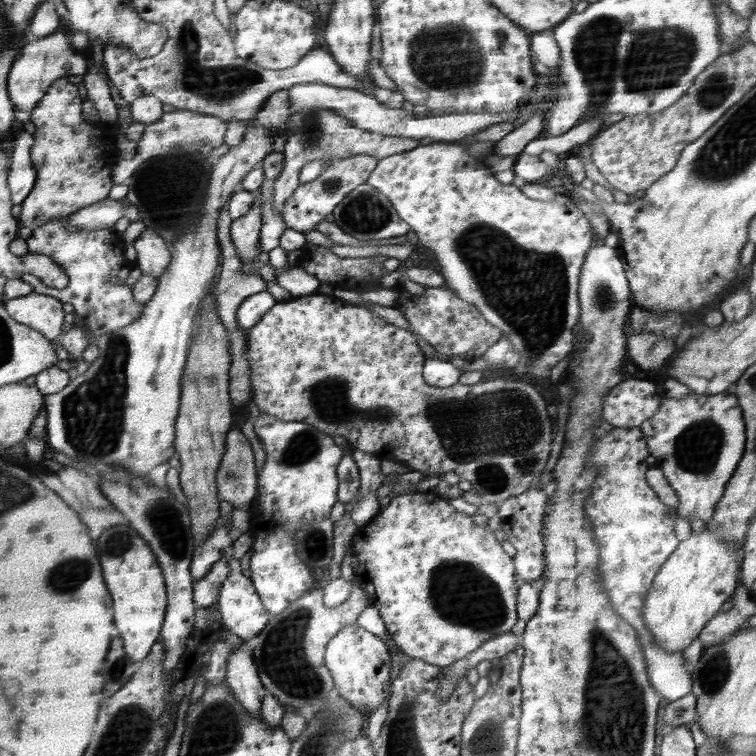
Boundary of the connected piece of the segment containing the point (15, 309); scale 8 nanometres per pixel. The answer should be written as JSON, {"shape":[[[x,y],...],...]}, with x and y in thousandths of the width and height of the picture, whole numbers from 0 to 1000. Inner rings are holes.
{"shape":[[[45,386],[9,398],[8,410],[26,429],[50,437],[66,450],[82,442],[85,410],[79,396]]]}

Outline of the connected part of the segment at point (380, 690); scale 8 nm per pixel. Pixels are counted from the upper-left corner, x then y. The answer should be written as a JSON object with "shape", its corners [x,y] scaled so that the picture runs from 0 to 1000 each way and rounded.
{"shape":[[[472,824],[458,827],[433,854],[431,880],[438,888],[447,917],[460,925],[471,938],[489,944],[496,937],[513,926],[517,915],[516,886],[517,866],[512,854],[491,836],[481,833]]]}

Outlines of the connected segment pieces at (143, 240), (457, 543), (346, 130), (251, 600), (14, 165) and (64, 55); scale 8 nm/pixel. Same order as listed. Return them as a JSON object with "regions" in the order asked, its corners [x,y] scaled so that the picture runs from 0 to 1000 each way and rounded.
{"regions":[[[[193,302],[179,317],[177,328],[181,333],[181,351],[188,364],[210,368],[220,360],[220,354],[228,344],[228,331],[217,315],[212,315],[204,304]]],[[[577,647],[566,651],[540,648],[526,652],[515,667],[504,673],[503,677],[484,696],[472,700],[464,717],[464,726],[474,749],[468,755],[468,765],[484,786],[489,790],[491,800],[500,807],[505,816],[511,833],[516,837],[519,847],[526,854],[528,861],[541,869],[566,876],[574,881],[586,882],[602,878],[603,874],[623,868],[632,854],[648,844],[661,839],[676,836],[680,823],[683,823],[683,786],[685,775],[680,772],[680,749],[677,749],[677,735],[672,741],[672,733],[664,728],[661,717],[651,709],[652,704],[646,704],[638,698],[626,685],[616,683],[614,677],[606,677],[591,660],[582,661],[582,655]]],[[[407,142],[389,147],[373,168],[373,175],[381,179],[381,185],[376,190],[376,221],[373,229],[362,239],[362,276],[365,282],[373,283],[376,271],[382,262],[390,257],[396,249],[396,230],[401,221],[409,214],[421,212],[452,212],[476,204],[497,206],[500,212],[517,208],[521,204],[537,202],[556,192],[557,185],[552,183],[522,183],[522,181],[496,181],[483,172],[476,171],[464,161],[464,157],[455,156],[439,144],[426,142]]],[[[306,749],[306,759],[295,770],[294,783],[286,796],[288,807],[295,815],[302,835],[316,841],[321,847],[335,845],[358,823],[361,813],[348,800],[341,782],[337,779],[336,770],[331,770],[328,762],[323,762],[317,754]]],[[[29,173],[17,185],[15,200],[15,250],[17,266],[29,269],[48,243],[48,224],[42,221],[40,198],[45,193],[44,177]]],[[[85,38],[74,40],[69,45],[50,53],[32,58],[21,85],[15,94],[12,115],[16,135],[24,147],[41,148],[62,124],[66,111],[71,111],[82,102],[108,101],[118,93],[116,77],[110,69],[102,69]]]]}

